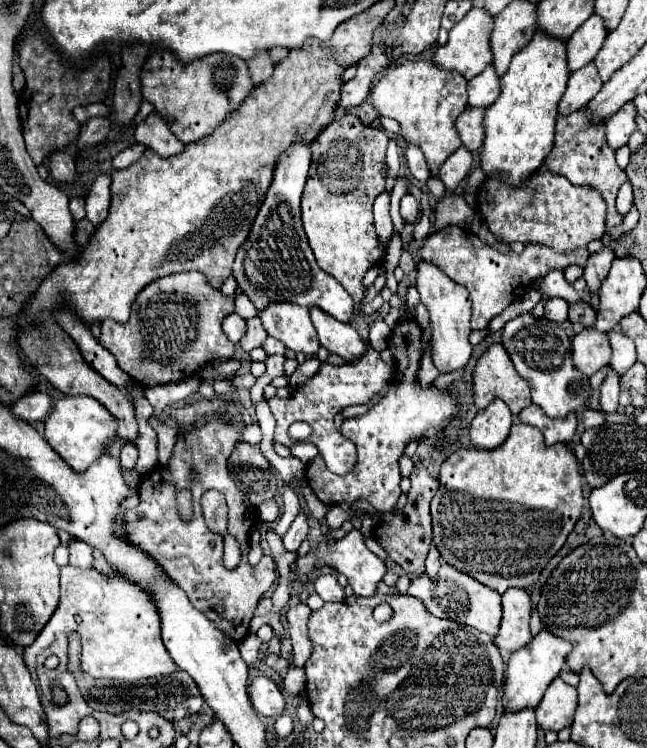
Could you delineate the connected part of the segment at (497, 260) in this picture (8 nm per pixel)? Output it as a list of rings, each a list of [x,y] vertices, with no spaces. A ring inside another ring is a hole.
[[[447,226],[439,232],[429,234],[429,238],[421,248],[421,254],[423,254],[423,260],[429,260],[441,266],[451,280],[455,280],[457,284],[463,284],[469,290],[469,298],[473,304],[471,330],[487,328],[489,320],[501,314],[513,300],[521,298],[537,278],[547,276],[551,270],[565,270],[567,266],[573,266],[573,264],[585,268],[589,258],[587,248],[575,248],[571,252],[561,254],[537,242],[527,242],[521,254],[499,252],[497,248],[485,244],[479,236],[458,226]]]

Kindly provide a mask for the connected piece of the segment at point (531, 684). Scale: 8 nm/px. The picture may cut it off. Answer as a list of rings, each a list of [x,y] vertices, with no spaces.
[[[543,628],[537,636],[531,638],[529,644],[515,650],[507,662],[507,676],[505,676],[505,684],[507,684],[505,696],[509,702],[509,710],[519,710],[519,708],[529,708],[529,706],[535,708],[541,702],[545,688],[565,668],[565,656],[571,652],[571,648],[573,644],[569,640],[559,638]]]

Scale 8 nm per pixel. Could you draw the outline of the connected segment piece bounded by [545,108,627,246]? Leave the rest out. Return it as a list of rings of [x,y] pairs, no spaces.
[[[585,108],[575,110],[567,116],[559,114],[557,116],[557,130],[555,130],[555,146],[553,146],[551,154],[545,158],[545,166],[553,174],[561,174],[567,180],[571,180],[571,184],[589,186],[589,188],[601,192],[601,196],[607,204],[607,222],[605,222],[605,234],[603,234],[601,242],[605,246],[609,246],[611,230],[623,224],[623,216],[615,208],[615,198],[617,198],[619,186],[625,182],[627,176],[615,162],[615,150],[609,148],[609,144],[607,144],[605,122],[593,124],[593,120]]]

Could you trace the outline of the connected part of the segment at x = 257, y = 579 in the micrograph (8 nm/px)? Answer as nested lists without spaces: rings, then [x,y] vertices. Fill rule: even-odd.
[[[213,398],[213,400],[201,400],[195,404],[189,404],[181,410],[171,412],[175,420],[183,426],[179,432],[179,440],[175,444],[173,458],[167,466],[153,468],[147,476],[143,476],[139,484],[139,498],[141,504],[137,508],[131,508],[125,512],[125,524],[127,524],[127,540],[135,542],[139,548],[149,552],[163,568],[165,572],[185,590],[191,604],[205,612],[227,636],[233,640],[241,638],[239,624],[245,622],[245,634],[249,630],[249,620],[253,618],[253,610],[257,606],[257,600],[263,592],[269,590],[269,586],[277,580],[277,566],[271,556],[263,556],[257,566],[251,566],[247,562],[249,554],[249,528],[257,522],[257,510],[253,512],[253,504],[249,498],[235,486],[227,472],[227,456],[233,450],[233,444],[237,444],[239,430],[235,432],[233,426],[243,426],[241,414],[235,408],[235,404]],[[225,412],[229,416],[229,422],[223,422],[219,418],[207,420],[201,428],[191,430],[191,426],[201,420],[207,414],[221,414]],[[181,488],[189,488],[193,494],[193,520],[183,522],[175,508],[175,494]],[[207,490],[219,490],[227,498],[229,506],[229,524],[227,532],[239,542],[241,546],[241,564],[233,570],[227,570],[223,566],[223,536],[209,532],[205,526],[203,514],[201,514],[201,496]]]

